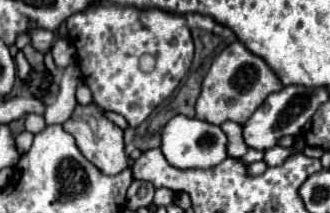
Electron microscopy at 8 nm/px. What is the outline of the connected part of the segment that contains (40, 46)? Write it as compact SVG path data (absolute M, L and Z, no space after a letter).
M33 29L29 35L31 35L31 45L43 55L47 51L51 51L55 45L55 33L51 33L47 29Z

